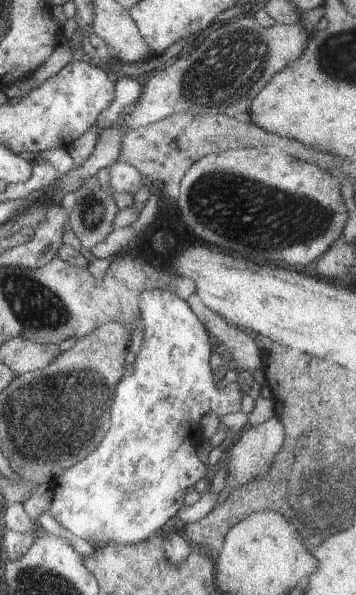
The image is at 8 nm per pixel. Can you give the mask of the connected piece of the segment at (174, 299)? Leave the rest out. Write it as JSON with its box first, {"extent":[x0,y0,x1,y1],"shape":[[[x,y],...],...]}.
{"extent":[50,289,242,545],"shape":[[[149,289],[143,291],[139,297],[139,309],[141,309],[141,324],[143,326],[143,344],[141,351],[133,363],[133,372],[128,376],[124,375],[123,379],[117,383],[115,387],[115,395],[113,395],[113,403],[109,419],[111,427],[107,431],[107,435],[103,437],[103,441],[79,463],[75,463],[73,467],[65,469],[61,473],[61,477],[53,483],[53,499],[51,499],[50,515],[54,517],[67,531],[77,537],[81,537],[85,541],[95,541],[96,545],[103,544],[136,544],[152,535],[161,533],[161,527],[175,516],[177,511],[183,507],[183,500],[187,494],[187,489],[197,485],[199,481],[207,478],[209,465],[201,461],[197,455],[197,447],[203,441],[203,429],[201,429],[201,418],[207,413],[215,413],[215,415],[224,416],[225,414],[239,412],[241,409],[242,391],[239,384],[220,383],[215,380],[209,359],[211,358],[211,344],[209,342],[209,333],[206,331],[203,323],[197,319],[195,313],[190,308],[186,300],[171,293],[171,291],[163,291],[163,289]]]}

